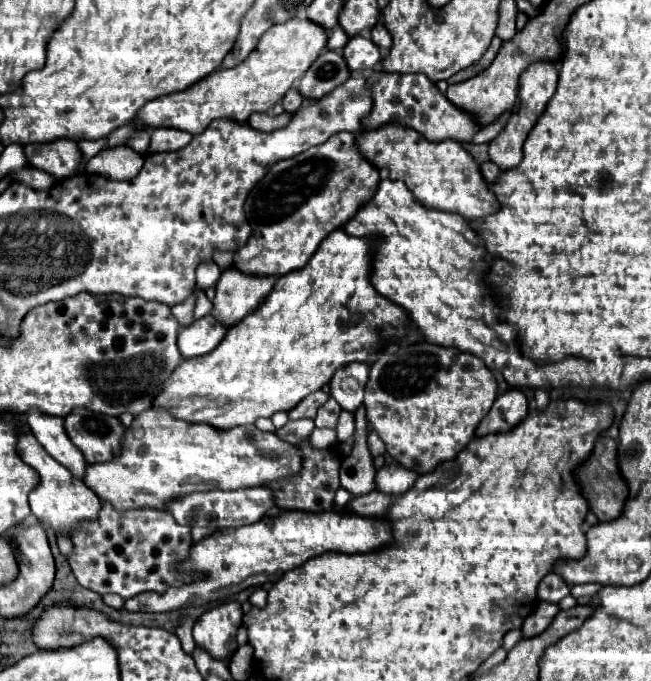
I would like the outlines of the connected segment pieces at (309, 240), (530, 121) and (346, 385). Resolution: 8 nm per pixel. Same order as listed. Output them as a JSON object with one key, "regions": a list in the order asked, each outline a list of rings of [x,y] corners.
{"regions":[[[[338,132],[324,144],[298,156],[280,160],[254,186],[246,200],[246,216],[252,224],[252,236],[244,248],[234,254],[234,266],[248,274],[286,274],[302,268],[318,244],[334,230],[344,226],[362,204],[366,204],[380,184],[380,172],[362,158],[356,134]]],[[[538,62],[538,64],[534,64],[534,66],[530,66],[526,70],[526,74],[522,76],[522,84],[520,84],[520,92],[518,92],[518,100],[516,100],[516,106],[514,106],[514,112],[512,112],[506,128],[490,142],[490,148],[488,148],[490,160],[498,168],[510,170],[510,168],[516,168],[520,164],[520,160],[522,160],[522,144],[524,144],[528,132],[536,126],[540,116],[544,114],[546,104],[548,104],[548,100],[552,98],[552,94],[556,90],[556,84],[558,84],[558,72],[556,72],[554,64]]],[[[364,362],[346,364],[340,368],[332,380],[330,380],[330,396],[350,412],[356,412],[356,408],[362,404],[364,386],[368,380],[368,366]]]]}

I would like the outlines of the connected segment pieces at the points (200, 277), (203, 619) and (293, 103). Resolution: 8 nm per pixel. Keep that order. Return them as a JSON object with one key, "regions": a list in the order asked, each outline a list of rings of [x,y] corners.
{"regions":[[[[210,262],[210,264],[200,264],[198,266],[198,272],[196,272],[196,284],[200,290],[206,290],[210,286],[214,286],[220,278],[222,270],[218,268],[216,262]]],[[[238,602],[220,604],[204,612],[194,624],[194,642],[216,660],[230,660],[236,652],[236,632],[242,624]]],[[[292,88],[290,92],[286,92],[286,96],[282,98],[282,102],[284,102],[284,110],[286,112],[296,112],[302,106],[304,98],[302,98],[302,94],[296,88]]]]}

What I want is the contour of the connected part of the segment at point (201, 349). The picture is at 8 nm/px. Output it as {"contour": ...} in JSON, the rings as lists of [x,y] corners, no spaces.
{"contour":[[[212,314],[192,322],[178,334],[178,348],[182,358],[196,358],[212,352],[226,336],[228,328]]]}

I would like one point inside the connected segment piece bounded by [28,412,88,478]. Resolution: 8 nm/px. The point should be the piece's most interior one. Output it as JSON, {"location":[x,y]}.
{"location":[49,430]}

